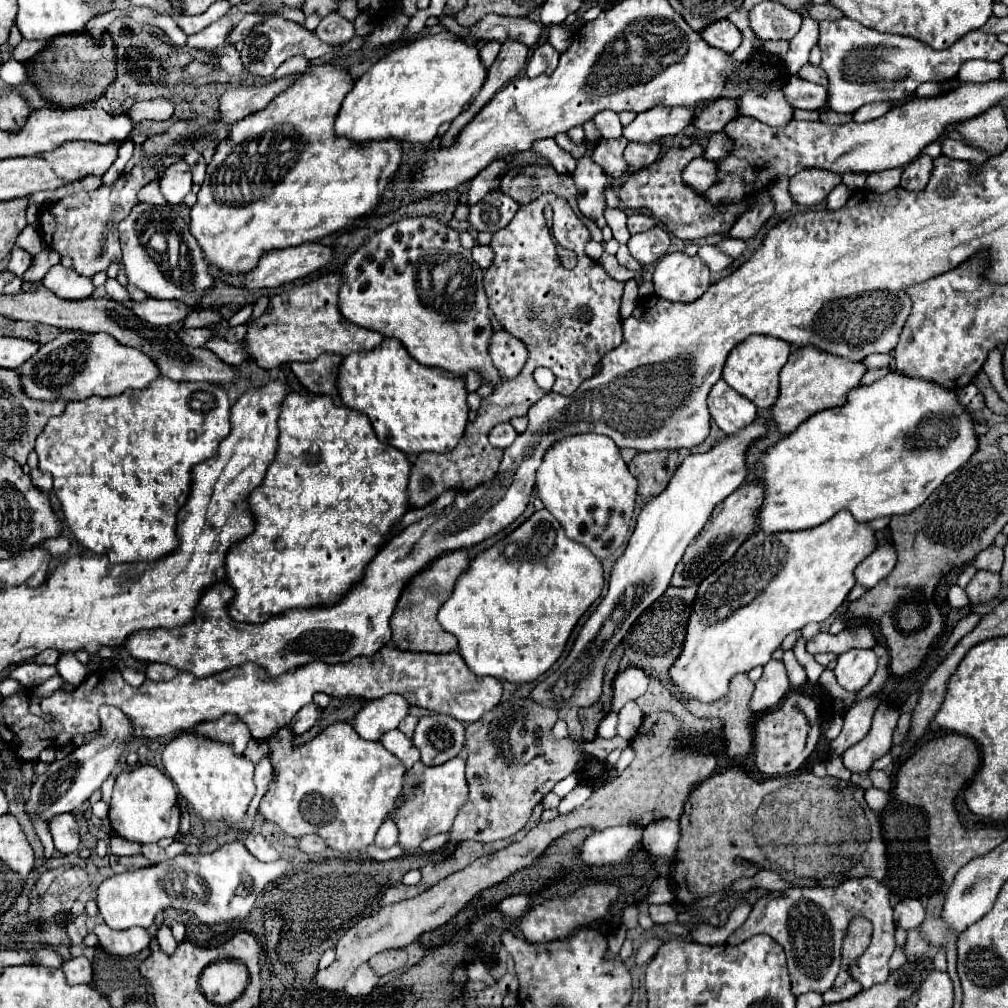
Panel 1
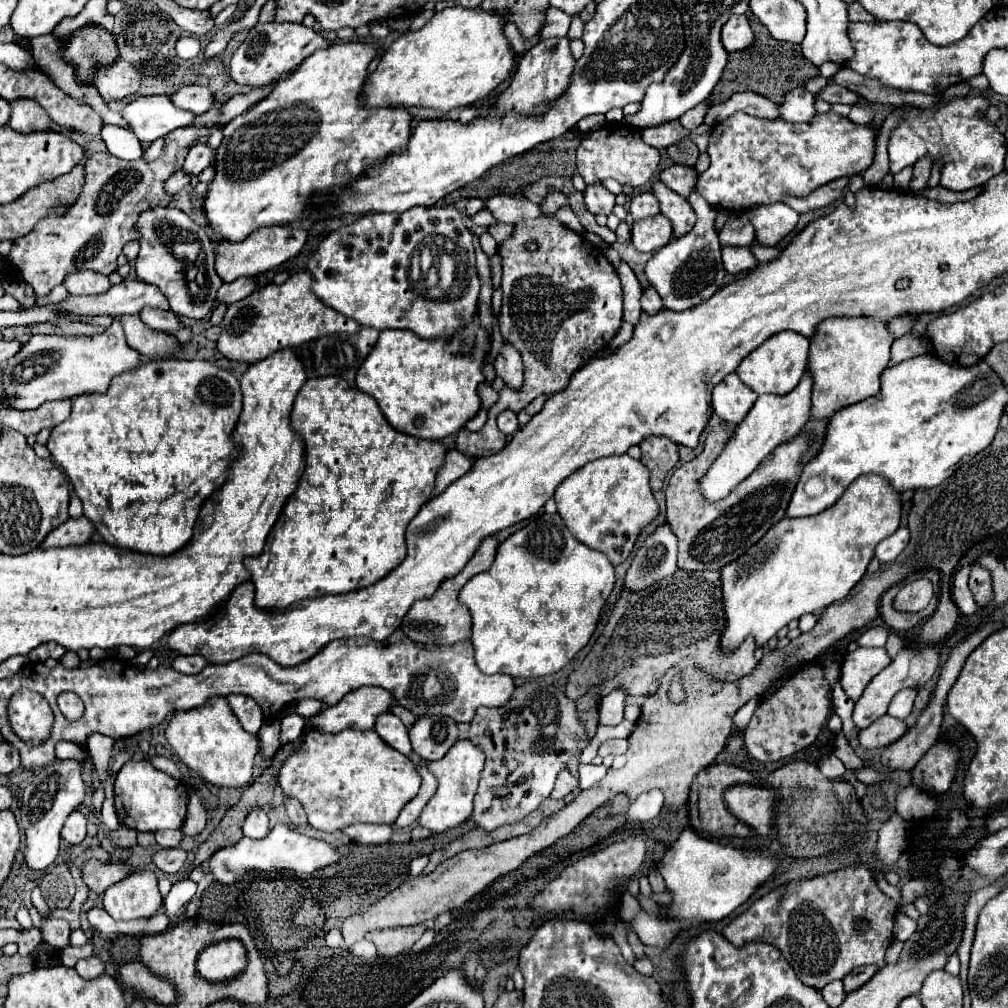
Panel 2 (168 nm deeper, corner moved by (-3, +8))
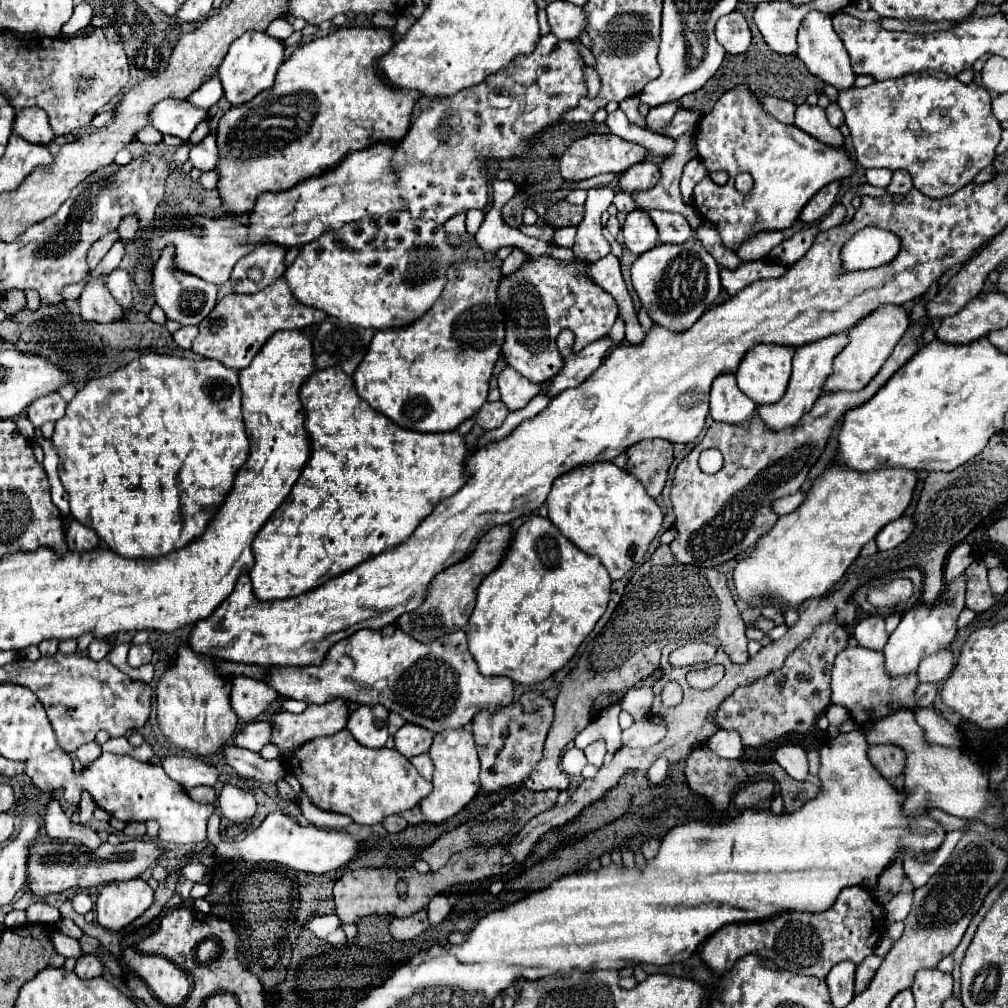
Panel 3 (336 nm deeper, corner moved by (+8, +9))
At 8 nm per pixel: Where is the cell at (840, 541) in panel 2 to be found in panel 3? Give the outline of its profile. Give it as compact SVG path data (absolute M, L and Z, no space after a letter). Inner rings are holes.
M828 468L828 470L824 470L824 472L814 480L812 490L810 490L810 494L806 496L804 504L802 504L798 510L794 510L792 514L780 516L778 522L774 524L774 528L772 528L770 532L766 532L764 536L760 536L760 540L758 540L758 544L754 546L754 550L750 552L750 556L746 556L744 560L740 560L740 562L736 564L736 568L734 568L734 572L732 572L732 578L734 578L734 590L736 590L736 594L738 594L738 598L740 598L748 608L768 608L768 606L770 606L770 608L776 608L776 610L782 612L784 608L800 608L800 606L802 606L806 600L810 600L810 598L820 598L820 596L824 596L828 590L834 588L834 584L836 584L838 580L842 580L842 576L846 574L846 570L850 568L850 564L858 558L862 546L868 544L870 540L874 540L876 534L880 532L880 528L884 528L888 522L892 522L892 520L896 520L898 516L902 516L902 512L908 508L908 504L910 504L910 500L912 500L912 490L914 490L914 486L916 486L916 472L906 472L906 470L898 470L898 468L882 468L882 470L878 470L878 472L874 472L874 470L870 470L870 472L856 472L856 470L844 470L844 468Z

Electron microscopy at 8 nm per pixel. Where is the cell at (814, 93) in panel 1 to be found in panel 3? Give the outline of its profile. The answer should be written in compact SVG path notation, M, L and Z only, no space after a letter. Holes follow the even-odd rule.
M920 72L918 76L902 76L902 80L884 80L866 88L848 88L840 90L836 98L852 134L856 160L864 168L908 170L912 174L914 188L930 198L942 198L958 192L970 184L980 170L994 164L1002 126L994 118L990 102L986 88L962 84L952 76L942 76L942 72Z

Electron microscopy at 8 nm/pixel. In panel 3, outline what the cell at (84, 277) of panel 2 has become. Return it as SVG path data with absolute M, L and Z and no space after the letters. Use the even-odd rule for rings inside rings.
M106 274L98 278L90 278L84 284L78 304L80 304L80 316L84 320L114 322L114 320L124 318L122 308L118 308L118 302L106 290Z

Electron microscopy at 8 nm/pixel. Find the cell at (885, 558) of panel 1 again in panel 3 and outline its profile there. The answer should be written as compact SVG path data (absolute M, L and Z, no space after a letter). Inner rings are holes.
M898 518L890 524L886 524L878 536L876 536L876 546L880 552L884 550L892 550L896 548L898 544L902 544L902 540L906 540L906 536L910 534L910 528L912 528L912 520L910 518Z

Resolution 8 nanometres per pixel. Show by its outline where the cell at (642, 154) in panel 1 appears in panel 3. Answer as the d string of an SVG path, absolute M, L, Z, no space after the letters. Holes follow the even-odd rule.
M662 104L662 108L650 108L646 116L646 128L652 132L664 130L672 122L676 110L678 110L678 104Z

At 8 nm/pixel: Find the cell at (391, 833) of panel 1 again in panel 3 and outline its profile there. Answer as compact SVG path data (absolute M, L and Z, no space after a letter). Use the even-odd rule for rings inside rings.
M428 754L410 758L410 762L412 762L412 766L418 770L418 774L422 774L422 778L426 776L428 782L432 780L432 762L430 762L430 756L428 756Z

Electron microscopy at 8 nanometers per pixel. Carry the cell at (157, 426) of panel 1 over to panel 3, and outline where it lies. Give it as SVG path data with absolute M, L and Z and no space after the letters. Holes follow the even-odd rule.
M144 354L124 368L118 368L116 372L110 372L106 376L94 378L86 382L82 390L76 392L72 402L68 404L66 416L56 422L54 434L52 434L52 446L58 452L60 458L60 480L64 488L70 492L70 512L72 516L90 526L100 540L106 542L110 550L124 558L156 558L164 556L168 552L174 552L178 548L184 548L202 528L206 528L206 520L214 516L214 508L222 504L222 498L230 490L234 472L246 462L248 456L248 436L244 430L244 420L242 420L242 408L240 408L240 386L238 386L238 372L226 368L218 360L188 360L188 358L178 358L178 356L164 356L164 354Z

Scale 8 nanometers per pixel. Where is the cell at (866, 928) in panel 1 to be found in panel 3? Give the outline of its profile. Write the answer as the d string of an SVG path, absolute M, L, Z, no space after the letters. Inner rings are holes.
M872 954L866 960L862 960L862 964L858 964L858 968L856 968L856 980L854 980L854 992L856 994L860 994L870 984L870 980L876 974L880 962L882 962L882 958Z

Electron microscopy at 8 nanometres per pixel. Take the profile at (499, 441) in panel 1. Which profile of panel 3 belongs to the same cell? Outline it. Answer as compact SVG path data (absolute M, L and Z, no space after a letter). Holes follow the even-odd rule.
M486 402L478 414L476 414L476 422L484 428L484 430L494 430L498 426L502 426L502 422L508 416L508 408L502 402Z

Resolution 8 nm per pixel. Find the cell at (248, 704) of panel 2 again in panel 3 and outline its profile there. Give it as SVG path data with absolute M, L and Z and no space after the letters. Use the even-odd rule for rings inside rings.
M238 676L232 680L230 704L242 722L256 720L276 698L278 694L260 680L252 680L246 676Z

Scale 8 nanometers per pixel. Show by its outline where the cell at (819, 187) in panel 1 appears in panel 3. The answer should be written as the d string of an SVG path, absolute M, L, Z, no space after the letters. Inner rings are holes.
M832 182L832 184L828 184L828 186L824 186L820 192L816 192L816 194L808 200L808 204L802 208L800 220L810 222L810 224L822 220L822 216L834 206L836 196L838 196L838 190L840 190L840 182Z

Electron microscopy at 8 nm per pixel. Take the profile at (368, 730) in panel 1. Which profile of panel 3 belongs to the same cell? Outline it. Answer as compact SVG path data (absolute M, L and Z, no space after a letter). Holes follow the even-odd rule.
M334 698L326 704L308 704L302 714L276 712L272 716L274 740L280 748L280 756L294 752L302 742L310 742L318 736L330 736L346 728L348 724L348 702Z

